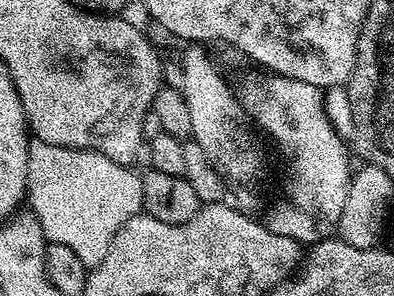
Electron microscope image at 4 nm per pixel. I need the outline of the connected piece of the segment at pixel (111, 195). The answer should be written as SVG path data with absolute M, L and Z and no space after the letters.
M31 138L28 149L28 181L26 193L29 210L40 221L40 229L47 240L60 245L68 245L84 261L86 268L100 265L108 254L108 245L116 237L119 229L130 218L142 211L142 175L134 172L133 166L117 163L104 157L99 151L81 151L60 145L48 145L44 141Z

